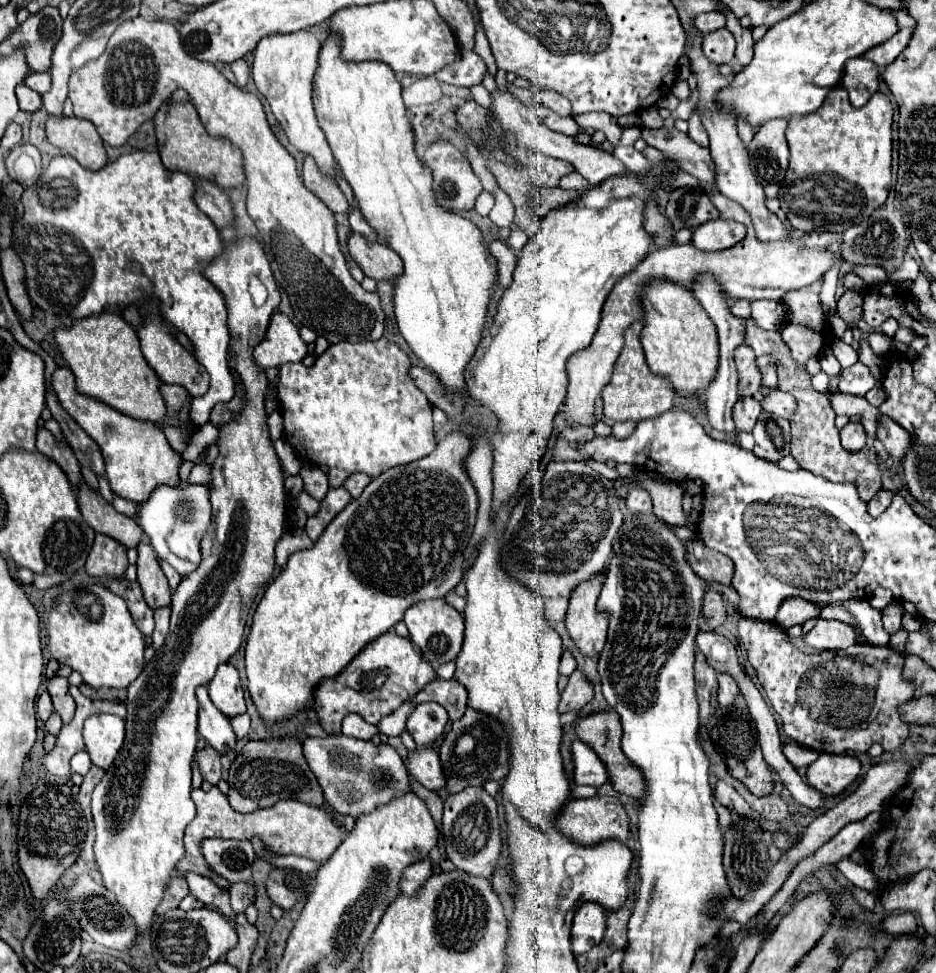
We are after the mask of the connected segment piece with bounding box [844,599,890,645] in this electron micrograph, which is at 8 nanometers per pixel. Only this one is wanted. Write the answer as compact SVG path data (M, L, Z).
M848 599L844 601L844 607L858 619L862 633L870 643L888 645L890 635L882 627L882 610L870 607L868 601L862 601L862 599Z

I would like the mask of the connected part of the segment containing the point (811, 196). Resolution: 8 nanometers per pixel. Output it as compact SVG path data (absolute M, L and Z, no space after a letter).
M832 87L820 111L812 115L794 115L790 119L786 129L790 165L782 183L780 209L794 229L842 233L884 205L892 185L892 117L894 109L884 93L874 93L864 107L856 109L850 105L844 87Z

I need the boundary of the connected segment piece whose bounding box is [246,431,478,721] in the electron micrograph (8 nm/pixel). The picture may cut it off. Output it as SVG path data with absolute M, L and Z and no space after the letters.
M450 431L446 433L436 449L432 451L432 455L412 461L408 465L400 465L396 469L388 469L382 475L378 475L376 479L372 479L368 483L368 487L364 489L364 493L354 499L352 503L348 503L348 507L344 507L344 511L324 529L324 535L320 535L320 539L310 547L310 549L302 549L296 551L288 557L288 563L284 567L284 571L268 585L264 597L260 599L256 613L254 613L254 621L252 621L252 629L248 635L248 643L246 643L246 675L248 675L248 689L252 695L252 701L258 709L258 713L264 717L264 721L282 721L288 715L294 715L298 711L306 709L306 703L312 699L314 689L318 685L320 679L326 677L334 677L338 675L360 651L366 643L370 643L372 639L376 639L378 635L390 631L404 615L404 611L414 605L416 601L424 601L424 599L442 599L448 591L452 591L464 577L464 571L468 569L470 561L466 561L464 551L468 547L468 541L472 537L474 531L474 521L476 521L476 511L478 511L478 495L476 489L472 487L468 473L464 469L464 459L468 457L468 453L472 451L474 441L468 433L464 431Z

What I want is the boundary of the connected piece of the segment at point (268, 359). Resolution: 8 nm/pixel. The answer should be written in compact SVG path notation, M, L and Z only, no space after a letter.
M274 313L270 327L254 351L260 367L280 367L282 363L302 361L306 357L306 343L302 341L296 325L282 313Z

